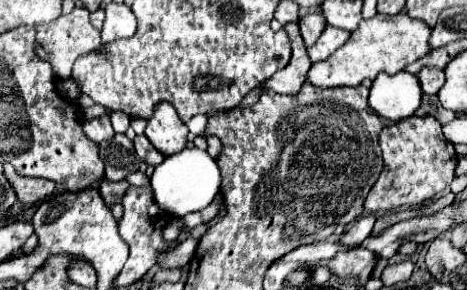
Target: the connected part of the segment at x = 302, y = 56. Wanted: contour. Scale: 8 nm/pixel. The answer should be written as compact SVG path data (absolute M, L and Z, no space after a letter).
M289 23L283 29L289 33L289 39L291 39L291 47L293 47L291 61L285 69L281 69L273 77L269 77L269 81L263 81L261 89L265 89L265 91L269 89L269 91L275 91L275 93L285 93L285 95L295 95L295 93L299 93L299 89L301 89L301 85L307 77L307 71L311 67L311 59L307 55L305 43L301 39L299 25Z

